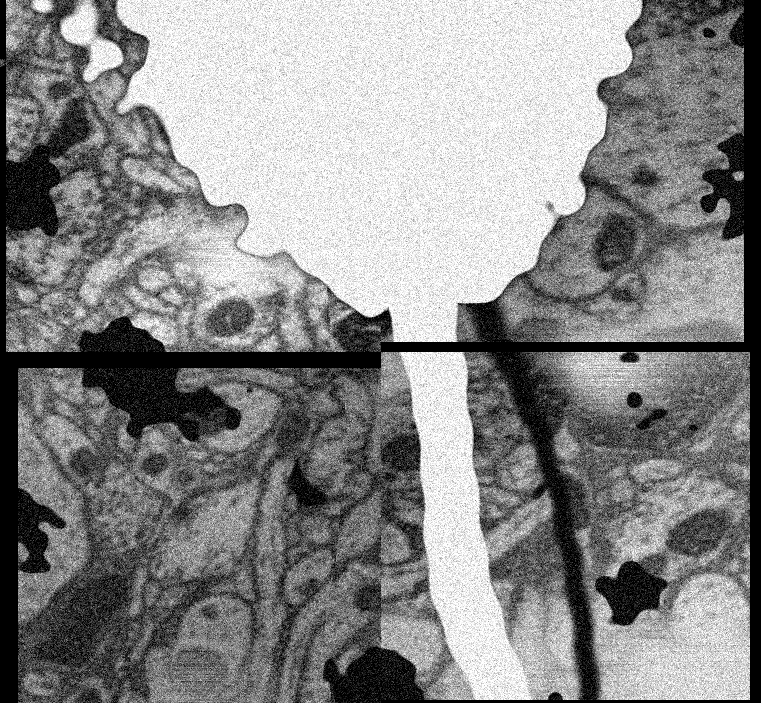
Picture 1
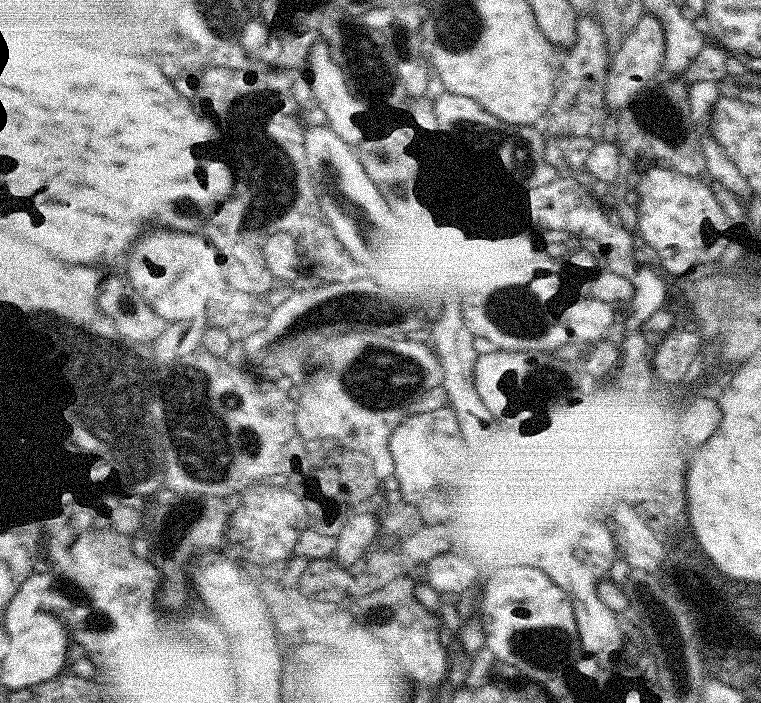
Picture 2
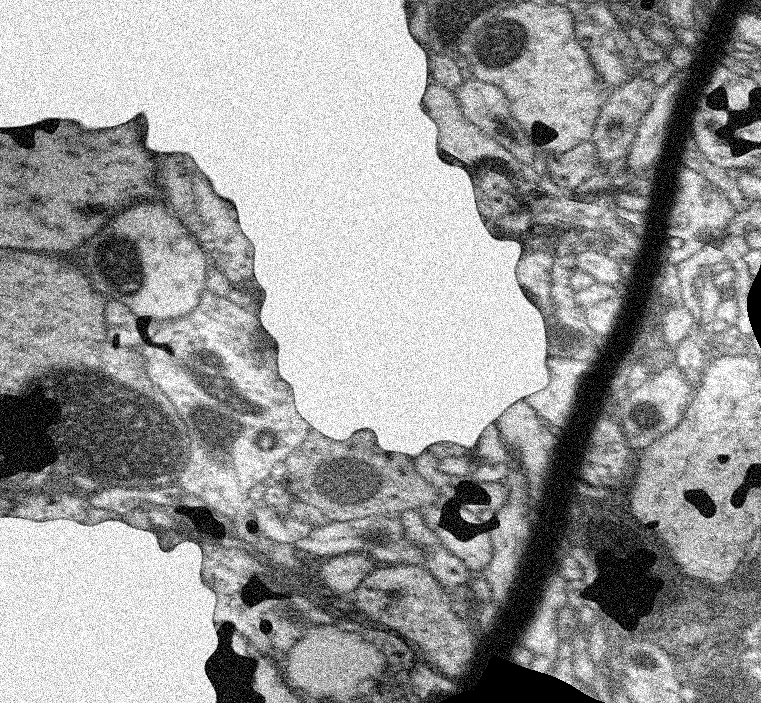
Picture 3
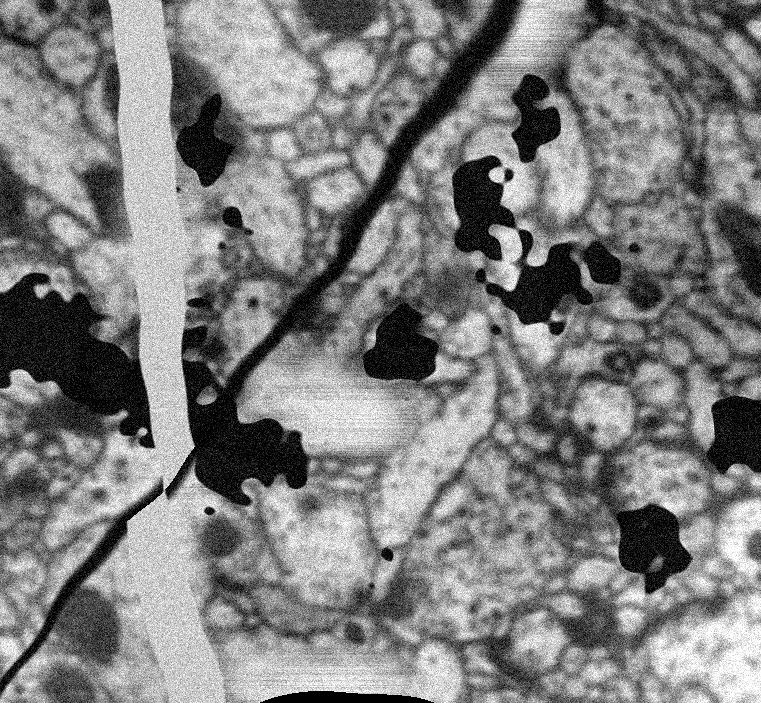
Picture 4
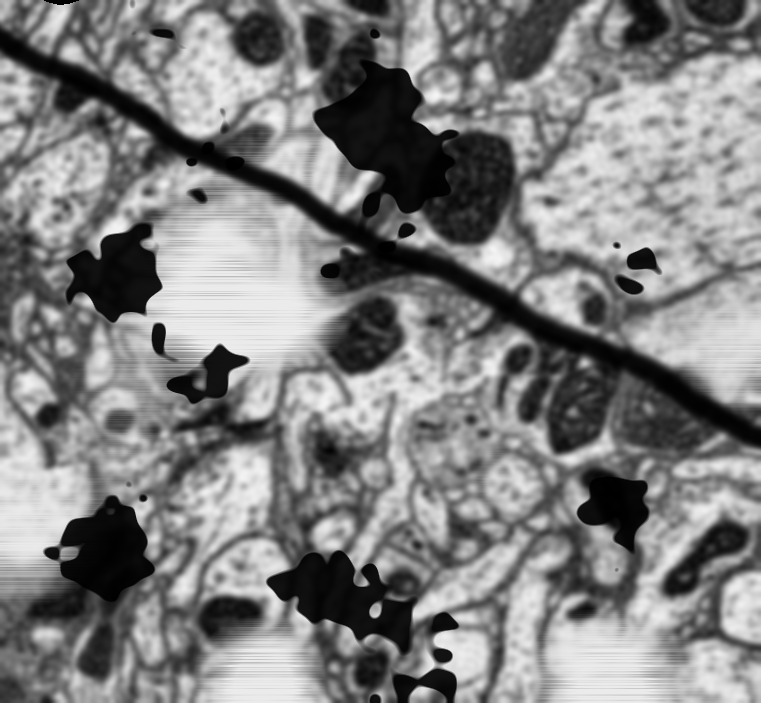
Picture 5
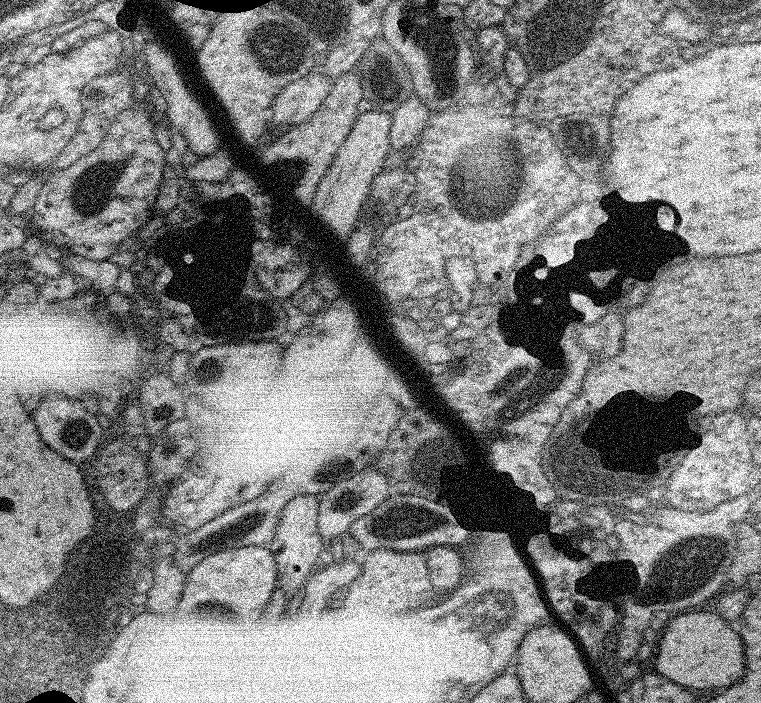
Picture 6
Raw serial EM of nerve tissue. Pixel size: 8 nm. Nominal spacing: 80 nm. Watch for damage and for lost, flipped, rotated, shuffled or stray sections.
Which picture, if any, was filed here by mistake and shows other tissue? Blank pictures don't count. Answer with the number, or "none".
4

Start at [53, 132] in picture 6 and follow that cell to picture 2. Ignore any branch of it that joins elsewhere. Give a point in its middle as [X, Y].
[749, 134]

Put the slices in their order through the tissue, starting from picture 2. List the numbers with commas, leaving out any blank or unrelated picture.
2, 5, 1, 3, 6

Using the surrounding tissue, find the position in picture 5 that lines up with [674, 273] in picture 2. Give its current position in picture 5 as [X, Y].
[60, 246]

